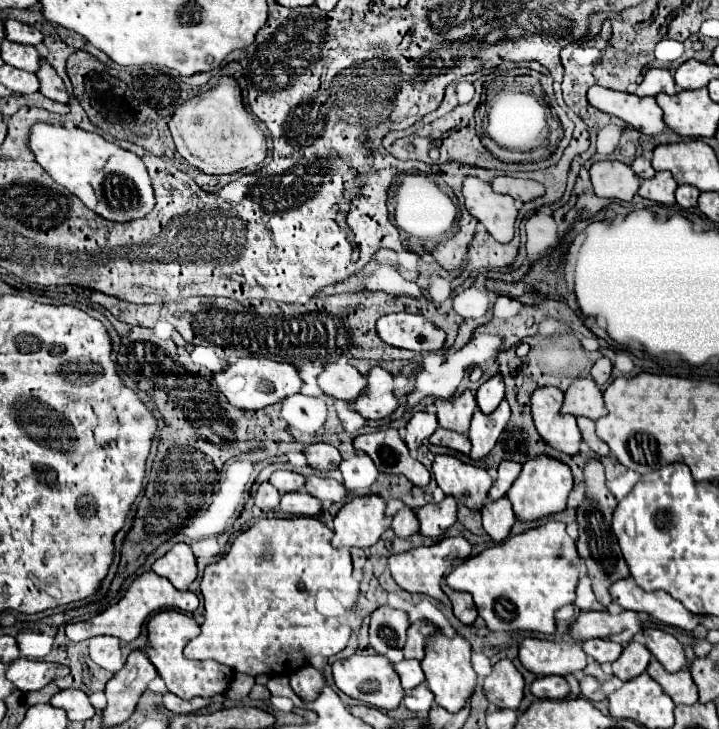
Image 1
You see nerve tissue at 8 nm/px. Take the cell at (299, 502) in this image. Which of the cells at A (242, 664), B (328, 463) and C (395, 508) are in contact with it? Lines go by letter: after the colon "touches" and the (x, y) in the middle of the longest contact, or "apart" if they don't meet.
A: touches (300, 515)
B: apart
C: apart

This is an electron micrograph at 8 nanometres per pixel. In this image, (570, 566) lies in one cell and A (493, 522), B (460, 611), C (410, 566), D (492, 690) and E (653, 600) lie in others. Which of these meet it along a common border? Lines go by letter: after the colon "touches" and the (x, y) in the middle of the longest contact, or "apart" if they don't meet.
A: touches (502, 541)
B: touches (465, 591)
C: touches (453, 567)
D: apart
E: apart

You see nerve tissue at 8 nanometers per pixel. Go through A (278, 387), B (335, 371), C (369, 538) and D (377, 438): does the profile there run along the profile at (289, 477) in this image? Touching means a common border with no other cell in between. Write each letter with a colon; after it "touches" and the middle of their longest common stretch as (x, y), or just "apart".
A: apart
B: apart
C: apart
D: apart

